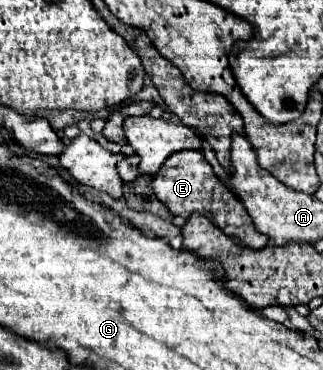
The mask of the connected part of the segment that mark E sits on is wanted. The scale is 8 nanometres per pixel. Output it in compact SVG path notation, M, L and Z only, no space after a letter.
M178 151L170 155L152 181L156 197L170 209L172 215L182 215L182 219L188 219L192 211L208 213L212 203L222 195L222 187L226 185L214 175L210 163L202 157L200 151Z

